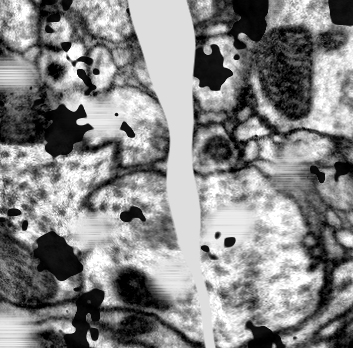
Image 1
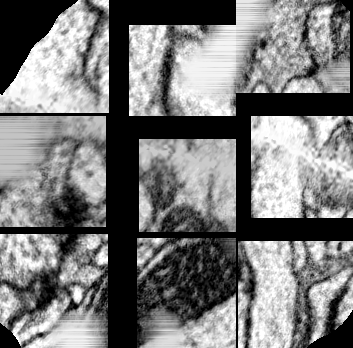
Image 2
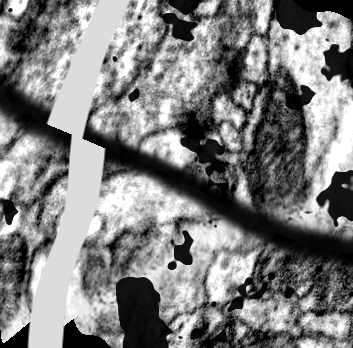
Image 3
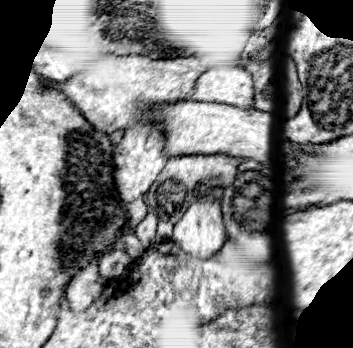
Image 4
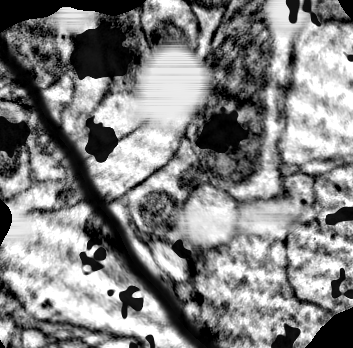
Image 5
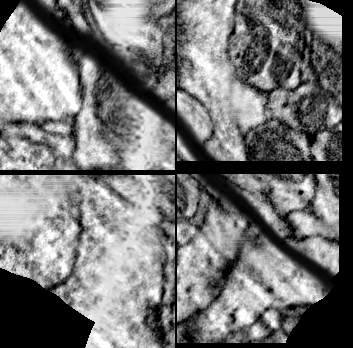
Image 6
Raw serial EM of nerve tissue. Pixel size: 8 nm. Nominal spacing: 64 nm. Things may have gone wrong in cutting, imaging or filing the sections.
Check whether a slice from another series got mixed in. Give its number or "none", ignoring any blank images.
1

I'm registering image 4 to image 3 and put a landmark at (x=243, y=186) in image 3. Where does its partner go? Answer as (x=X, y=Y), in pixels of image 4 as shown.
(x=137, y=192)

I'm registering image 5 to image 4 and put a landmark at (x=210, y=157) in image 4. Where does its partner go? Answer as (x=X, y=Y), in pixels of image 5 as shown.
(x=168, y=161)

